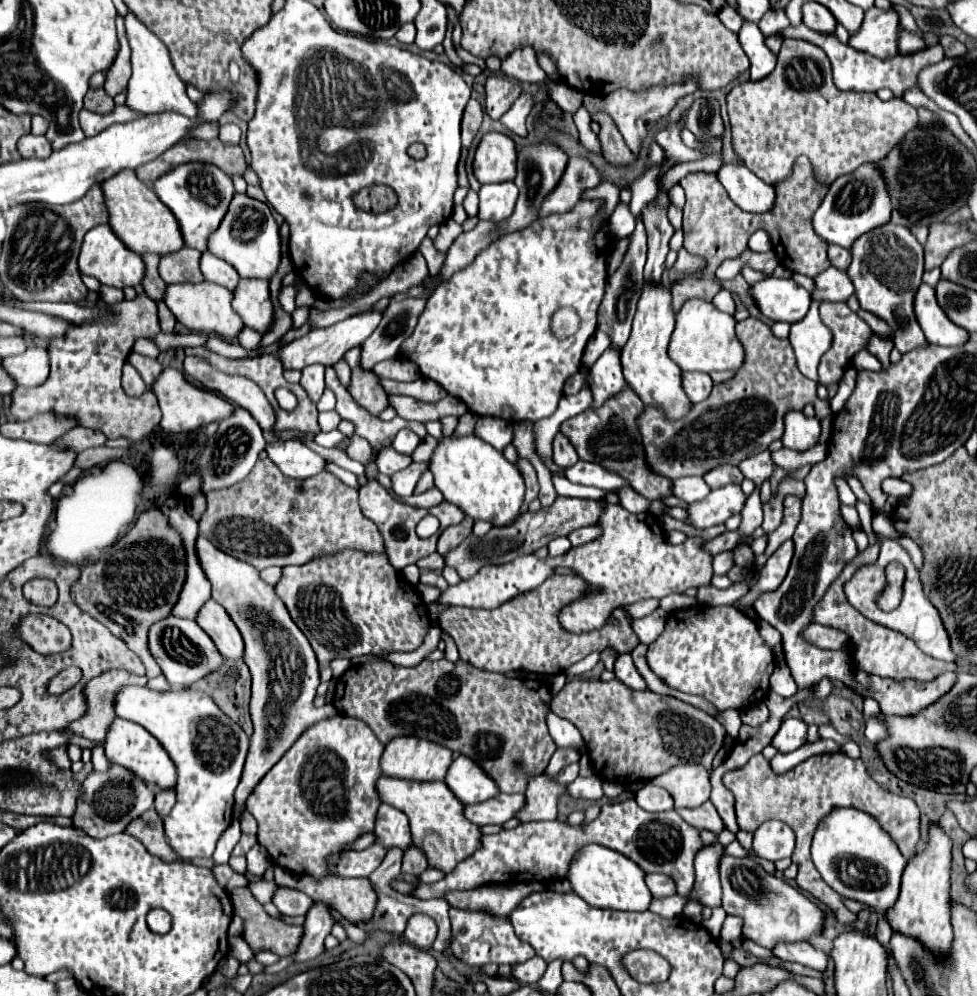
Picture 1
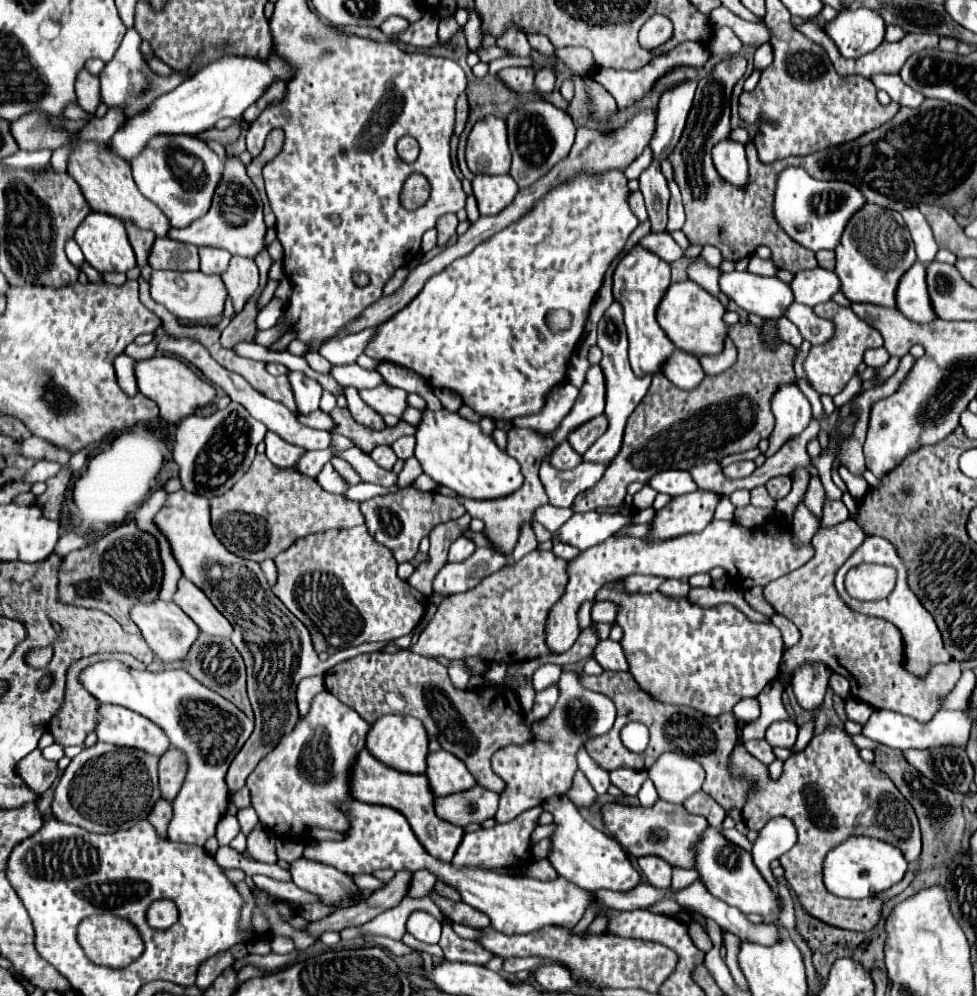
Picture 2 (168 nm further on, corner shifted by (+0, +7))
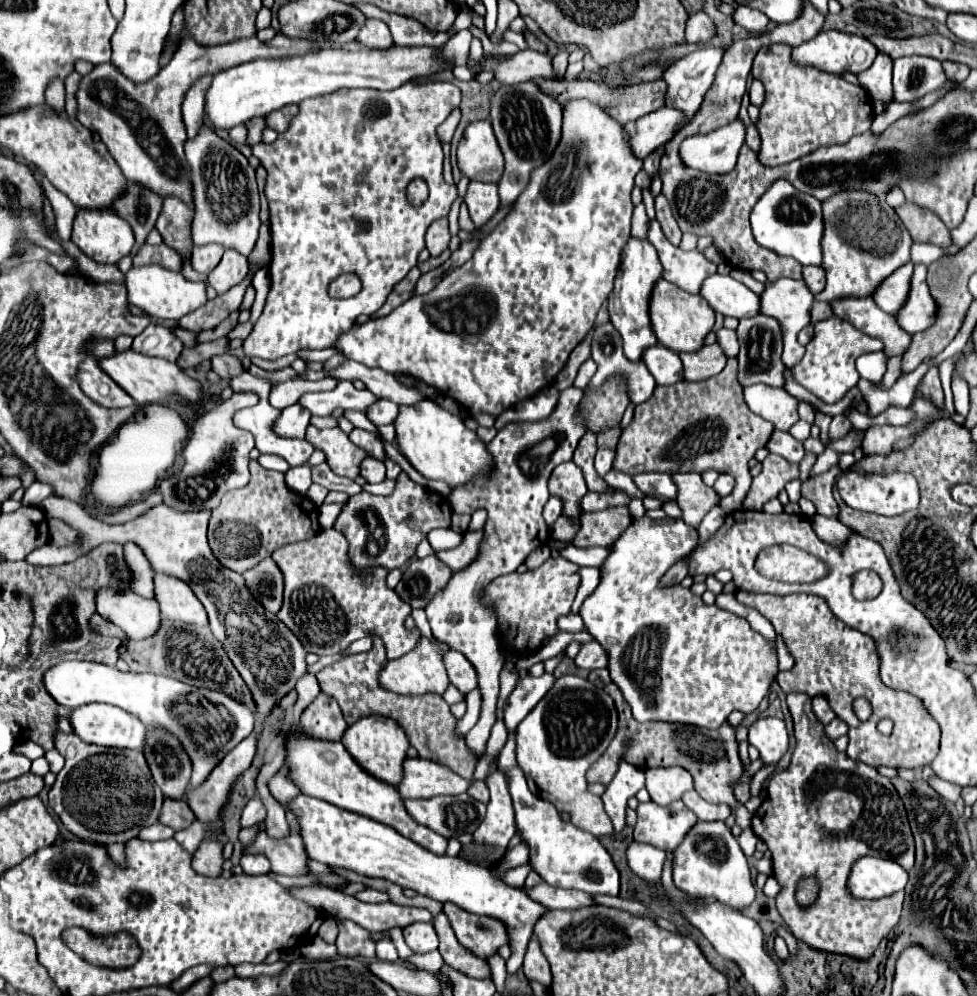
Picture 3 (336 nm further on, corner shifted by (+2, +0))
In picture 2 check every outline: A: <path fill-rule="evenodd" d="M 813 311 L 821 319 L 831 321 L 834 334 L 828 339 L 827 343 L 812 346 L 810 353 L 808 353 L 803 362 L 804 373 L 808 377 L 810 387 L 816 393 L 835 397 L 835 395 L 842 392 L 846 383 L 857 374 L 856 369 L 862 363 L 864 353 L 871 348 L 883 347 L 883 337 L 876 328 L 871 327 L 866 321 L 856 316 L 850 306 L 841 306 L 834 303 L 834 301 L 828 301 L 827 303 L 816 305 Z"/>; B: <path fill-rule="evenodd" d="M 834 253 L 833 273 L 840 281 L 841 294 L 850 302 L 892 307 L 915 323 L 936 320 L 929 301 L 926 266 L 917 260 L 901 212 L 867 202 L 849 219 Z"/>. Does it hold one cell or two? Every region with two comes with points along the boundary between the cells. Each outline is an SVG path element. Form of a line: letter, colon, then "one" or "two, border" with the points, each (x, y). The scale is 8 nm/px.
A: one
B: two, border (916, 259), (899, 277), (894, 295), (895, 307)

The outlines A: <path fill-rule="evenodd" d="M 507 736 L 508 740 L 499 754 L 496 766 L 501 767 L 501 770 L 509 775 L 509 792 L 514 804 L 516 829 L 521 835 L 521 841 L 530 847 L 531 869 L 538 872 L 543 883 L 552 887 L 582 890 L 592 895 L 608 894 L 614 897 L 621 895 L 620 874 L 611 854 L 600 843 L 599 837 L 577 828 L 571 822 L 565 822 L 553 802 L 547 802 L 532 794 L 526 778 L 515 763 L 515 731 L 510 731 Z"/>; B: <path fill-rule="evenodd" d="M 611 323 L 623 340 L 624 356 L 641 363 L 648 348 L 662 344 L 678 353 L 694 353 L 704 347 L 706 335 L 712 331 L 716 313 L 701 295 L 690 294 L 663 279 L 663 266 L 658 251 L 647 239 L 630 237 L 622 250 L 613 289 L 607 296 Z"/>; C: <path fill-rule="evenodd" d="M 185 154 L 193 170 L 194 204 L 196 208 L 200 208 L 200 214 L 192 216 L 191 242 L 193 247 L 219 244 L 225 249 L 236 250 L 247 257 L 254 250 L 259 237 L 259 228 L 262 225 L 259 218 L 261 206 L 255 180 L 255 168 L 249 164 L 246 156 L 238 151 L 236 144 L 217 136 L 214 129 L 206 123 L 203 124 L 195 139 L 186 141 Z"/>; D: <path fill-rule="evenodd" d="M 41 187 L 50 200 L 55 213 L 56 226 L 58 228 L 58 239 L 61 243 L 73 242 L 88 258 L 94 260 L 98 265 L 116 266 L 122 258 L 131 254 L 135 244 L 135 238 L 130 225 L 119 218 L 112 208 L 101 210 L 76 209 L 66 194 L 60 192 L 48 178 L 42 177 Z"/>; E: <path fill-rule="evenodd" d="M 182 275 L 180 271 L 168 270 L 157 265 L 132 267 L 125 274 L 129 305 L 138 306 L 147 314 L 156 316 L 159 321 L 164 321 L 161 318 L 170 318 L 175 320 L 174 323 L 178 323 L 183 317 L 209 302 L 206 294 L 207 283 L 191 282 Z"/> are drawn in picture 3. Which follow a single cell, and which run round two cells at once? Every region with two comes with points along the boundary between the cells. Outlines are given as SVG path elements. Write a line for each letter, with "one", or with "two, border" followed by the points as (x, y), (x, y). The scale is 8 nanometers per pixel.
A: one
B: two, border (662, 279), (653, 287), (649, 297), (648, 310), (651, 329), (659, 342)
C: one
D: two, border (78, 209), (72, 220), (71, 240)
E: one

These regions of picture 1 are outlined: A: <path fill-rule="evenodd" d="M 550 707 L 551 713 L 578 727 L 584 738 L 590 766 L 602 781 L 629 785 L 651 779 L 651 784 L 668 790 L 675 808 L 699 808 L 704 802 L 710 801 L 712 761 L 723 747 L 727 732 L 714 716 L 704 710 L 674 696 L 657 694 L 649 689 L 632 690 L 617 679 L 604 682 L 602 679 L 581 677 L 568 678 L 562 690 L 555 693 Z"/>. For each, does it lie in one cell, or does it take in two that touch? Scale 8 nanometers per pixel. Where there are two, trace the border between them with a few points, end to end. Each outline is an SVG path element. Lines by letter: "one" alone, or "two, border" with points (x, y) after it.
A: two, border (710, 771), (700, 764), (682, 762), (673, 765), (651, 779)

